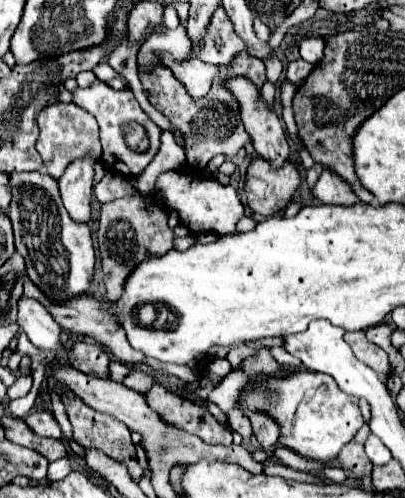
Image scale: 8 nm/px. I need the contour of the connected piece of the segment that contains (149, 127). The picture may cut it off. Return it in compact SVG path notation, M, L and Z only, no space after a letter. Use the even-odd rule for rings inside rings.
M95 82L93 86L89 88L77 88L73 92L73 102L81 108L85 108L87 112L91 112L97 122L99 122L99 128L101 128L101 144L103 144L103 164L109 168L109 170L117 170L125 176L139 176L141 170L151 162L151 158L157 154L159 150L159 126L141 110L139 102L135 100L133 92L123 88L123 90L113 90L109 88L105 82ZM129 122L137 122L139 126L143 126L147 130L147 136L149 136L149 150L147 152L135 152L129 148L127 140L125 140L125 132L121 130L123 124L129 124Z

